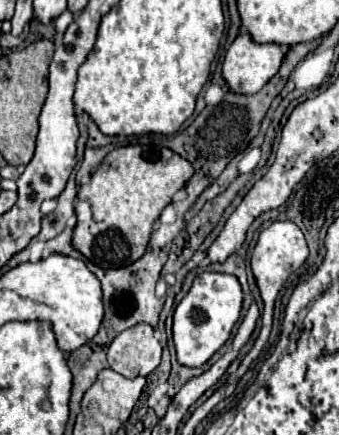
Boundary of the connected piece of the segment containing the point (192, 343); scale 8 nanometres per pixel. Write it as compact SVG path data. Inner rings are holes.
M202 273L194 279L192 289L174 309L174 347L178 363L186 367L202 367L230 337L234 323L242 311L242 289L234 275Z

